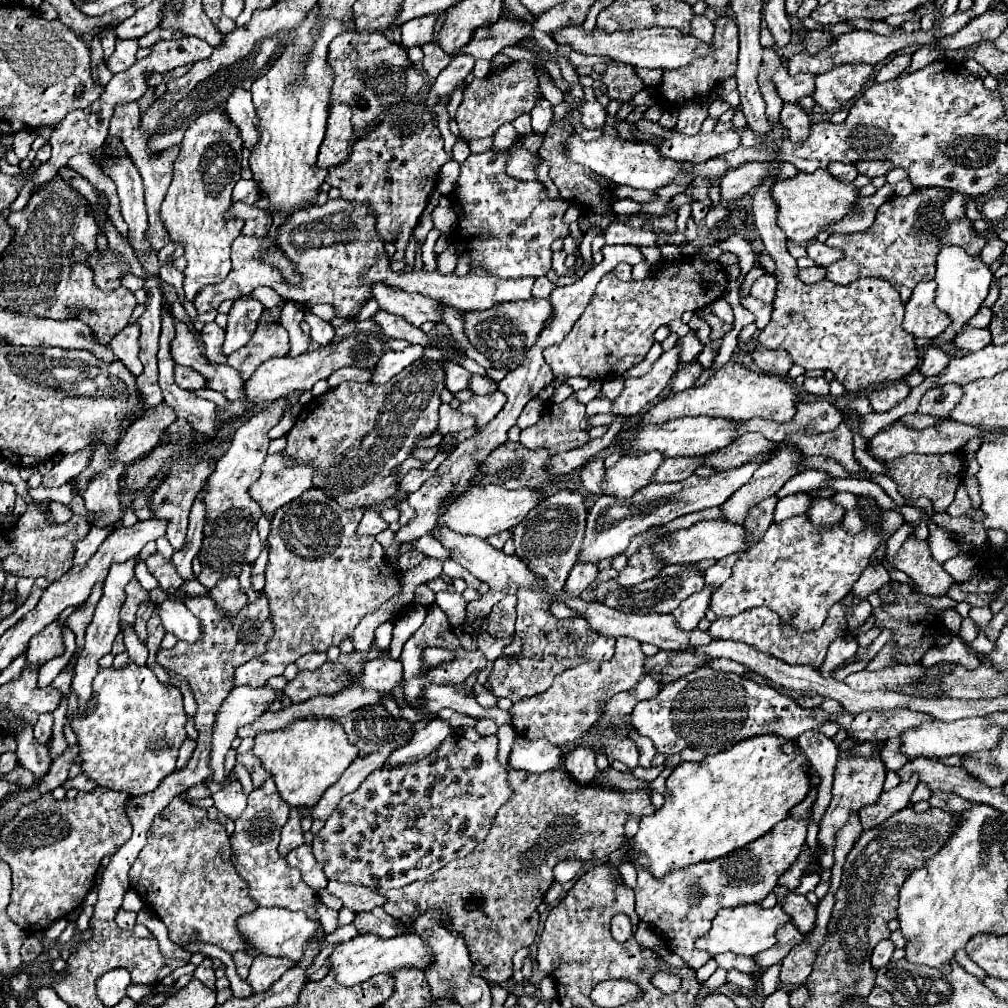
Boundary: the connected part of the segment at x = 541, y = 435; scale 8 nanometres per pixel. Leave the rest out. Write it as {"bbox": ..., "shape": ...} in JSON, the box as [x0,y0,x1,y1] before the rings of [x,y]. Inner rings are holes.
{"bbox":[520,396,590,456],"shape":[[[568,396],[560,404],[546,400],[540,420],[522,430],[520,442],[530,450],[546,448],[552,456],[580,448],[590,440],[588,430],[580,426],[584,418],[584,404],[574,396]]]}

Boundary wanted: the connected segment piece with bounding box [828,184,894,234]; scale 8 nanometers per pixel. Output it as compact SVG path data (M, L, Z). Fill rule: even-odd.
M884 184L882 188L878 188L878 192L874 196L868 198L860 198L854 212L848 214L842 222L836 222L828 228L828 234L852 234L852 232L866 232L872 224L874 224L874 216L876 210L880 208L882 202L886 202L890 196L894 194L894 186L892 184Z

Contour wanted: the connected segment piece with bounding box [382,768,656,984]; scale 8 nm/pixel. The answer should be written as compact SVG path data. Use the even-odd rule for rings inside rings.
M562 768L548 770L542 774L510 770L508 784L512 788L510 800L500 806L486 840L482 840L466 858L442 866L426 880L408 884L398 890L382 892L388 898L384 910L394 918L406 914L416 918L418 914L428 912L430 908L446 908L446 912L452 914L450 928L466 936L470 956L474 960L474 974L482 976L490 984L508 982L512 978L512 956L522 946L530 946L534 942L538 930L536 906L542 902L546 890L554 882L554 866L570 858L592 860L604 858L614 850L620 850L628 842L624 832L628 816L632 814L640 820L656 812L650 796L646 796L644 790L622 792L598 784L576 784Z

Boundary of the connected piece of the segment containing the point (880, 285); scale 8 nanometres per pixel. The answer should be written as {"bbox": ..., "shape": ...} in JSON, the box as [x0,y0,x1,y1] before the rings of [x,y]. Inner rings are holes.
{"bbox":[754,174,918,392],"shape":[[[768,174],[754,194],[754,222],[766,252],[776,262],[778,280],[774,312],[758,336],[760,344],[766,348],[784,348],[794,364],[806,370],[832,370],[848,392],[908,376],[918,364],[918,350],[914,336],[902,328],[904,304],[900,294],[886,280],[854,280],[848,286],[830,280],[802,284],[796,278],[796,260],[786,250],[786,236],[776,224],[778,202],[772,198],[774,182],[776,176]]]}

